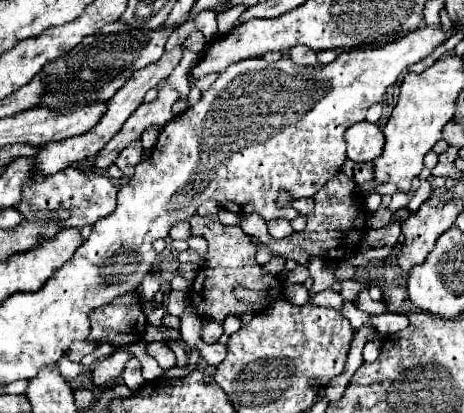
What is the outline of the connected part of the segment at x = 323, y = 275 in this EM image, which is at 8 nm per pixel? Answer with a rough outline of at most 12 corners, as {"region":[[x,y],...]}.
{"region":[[314,259],[308,265],[314,279],[310,297],[334,283],[334,261]]}

